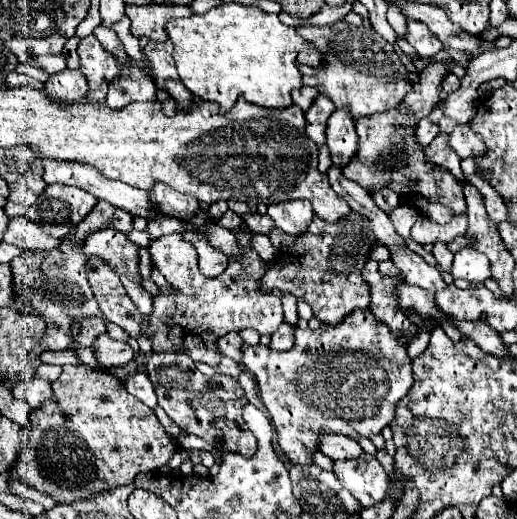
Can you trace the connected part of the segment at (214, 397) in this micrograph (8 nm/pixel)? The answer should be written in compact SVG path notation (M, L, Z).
M151 352L147 358L147 374L153 382L159 406L183 432L203 438L221 454L235 452L247 458L255 454L257 438L243 420L243 408L249 400L237 378L227 374L205 376L183 352Z

